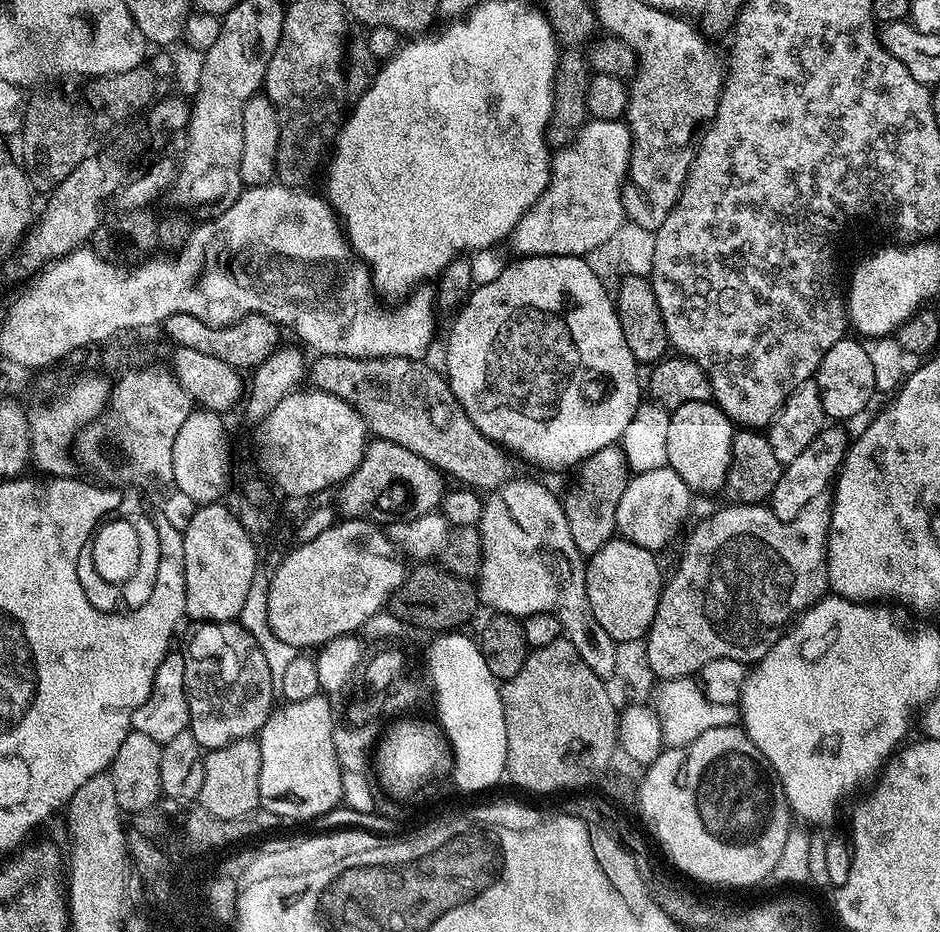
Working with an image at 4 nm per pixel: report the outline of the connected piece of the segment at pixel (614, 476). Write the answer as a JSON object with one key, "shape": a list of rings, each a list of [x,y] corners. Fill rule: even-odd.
{"shape":[[[611,444],[594,454],[590,454],[579,465],[580,477],[576,480],[576,497],[571,506],[565,507],[566,522],[570,528],[570,538],[580,552],[581,557],[593,556],[608,540],[617,535],[616,503],[622,498],[622,490],[626,490],[630,479],[630,469],[626,462],[624,449]],[[599,504],[608,504],[608,508],[596,508]]]}

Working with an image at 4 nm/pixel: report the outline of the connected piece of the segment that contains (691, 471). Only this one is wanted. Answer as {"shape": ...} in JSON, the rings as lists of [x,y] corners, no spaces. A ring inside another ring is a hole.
{"shape":[[[714,402],[686,403],[673,409],[669,413],[666,432],[667,467],[675,470],[695,493],[718,492],[729,470],[735,431],[735,425]]]}

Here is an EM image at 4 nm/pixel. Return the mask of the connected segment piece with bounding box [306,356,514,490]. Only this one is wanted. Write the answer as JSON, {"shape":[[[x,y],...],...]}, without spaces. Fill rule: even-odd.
{"shape":[[[320,356],[316,361],[311,361],[306,376],[311,387],[319,392],[334,394],[342,402],[349,404],[364,420],[369,433],[381,440],[389,440],[398,446],[406,446],[418,458],[426,458],[445,477],[457,480],[457,485],[465,489],[495,490],[500,485],[513,479],[513,457],[505,449],[490,438],[486,438],[470,422],[470,418],[462,406],[452,397],[448,389],[448,381],[439,371],[435,372],[430,365],[424,364],[423,359],[411,360],[401,356],[383,356],[382,358],[354,358],[353,356]]]}

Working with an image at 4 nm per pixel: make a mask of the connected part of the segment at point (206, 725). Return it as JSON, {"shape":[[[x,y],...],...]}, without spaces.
{"shape":[[[239,621],[204,622],[195,628],[196,632],[182,650],[186,666],[186,696],[190,706],[189,731],[205,750],[221,748],[232,741],[255,737],[271,716],[274,708],[272,696],[275,697],[276,694],[276,684],[264,654]]]}

